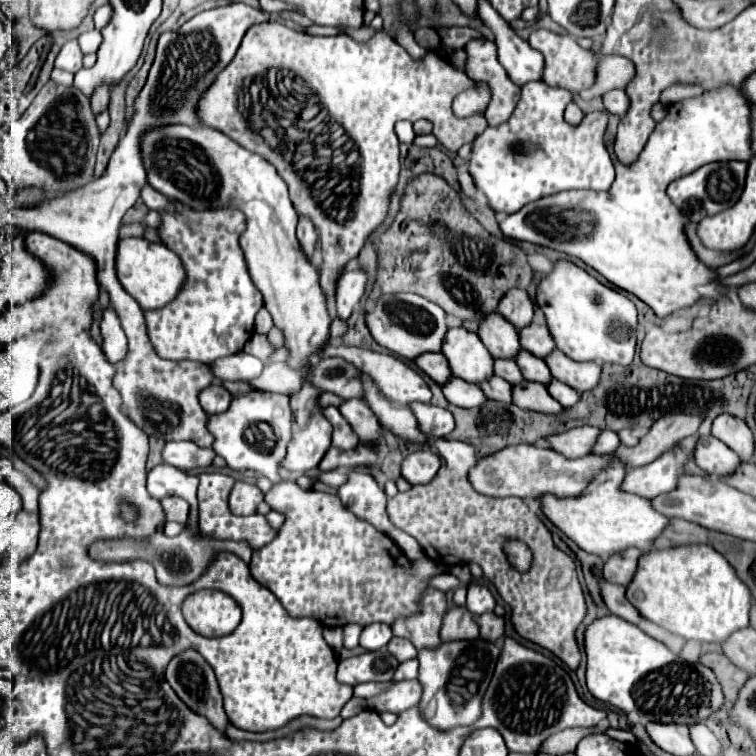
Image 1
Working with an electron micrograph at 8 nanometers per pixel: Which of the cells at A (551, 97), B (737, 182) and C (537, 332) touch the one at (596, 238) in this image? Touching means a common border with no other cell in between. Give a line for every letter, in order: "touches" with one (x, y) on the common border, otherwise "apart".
A: touches (565, 190)
B: touches (688, 174)
C: apart

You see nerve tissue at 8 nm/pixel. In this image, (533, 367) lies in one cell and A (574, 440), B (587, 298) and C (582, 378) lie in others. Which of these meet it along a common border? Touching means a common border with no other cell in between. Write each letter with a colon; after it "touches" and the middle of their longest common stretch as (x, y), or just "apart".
A: apart
B: apart
C: touches (549, 369)

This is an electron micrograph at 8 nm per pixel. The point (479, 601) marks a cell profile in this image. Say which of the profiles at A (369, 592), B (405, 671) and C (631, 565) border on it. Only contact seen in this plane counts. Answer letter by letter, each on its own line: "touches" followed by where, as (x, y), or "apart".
A: apart
B: apart
C: apart

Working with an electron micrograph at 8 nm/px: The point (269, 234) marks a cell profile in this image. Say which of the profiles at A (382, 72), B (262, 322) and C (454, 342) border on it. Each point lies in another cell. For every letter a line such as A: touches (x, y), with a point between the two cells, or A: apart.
A: touches (264, 157)
B: touches (269, 314)
C: apart

